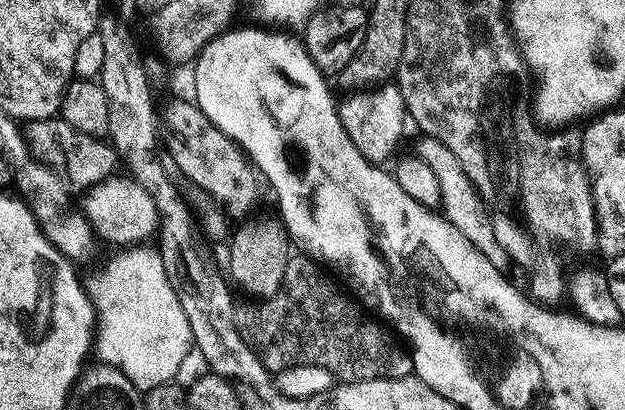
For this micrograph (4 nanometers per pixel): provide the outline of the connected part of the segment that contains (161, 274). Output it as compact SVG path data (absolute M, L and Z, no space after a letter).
M123 250L120 256L112 258L107 266L107 270L103 276L103 281L89 292L89 299L95 305L95 314L97 317L97 339L94 341L93 348L97 353L98 359L109 365L110 368L116 368L133 384L135 388L140 390L149 390L153 386L161 386L162 384L172 383L176 379L175 375L179 372L179 367L183 364L183 359L187 356L187 351L192 351L193 343L191 337L190 324L186 320L185 310L182 309L180 293L175 292L172 288L172 279L167 276L165 266L162 265L162 260L158 255L150 256L147 252L139 252L143 250Z

